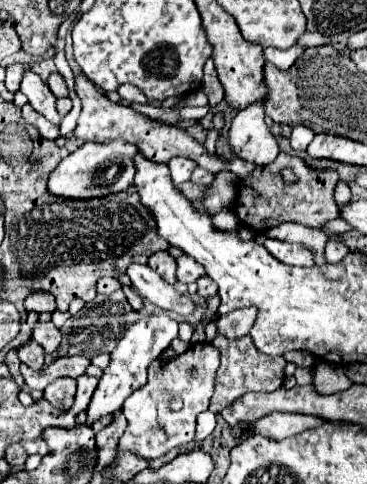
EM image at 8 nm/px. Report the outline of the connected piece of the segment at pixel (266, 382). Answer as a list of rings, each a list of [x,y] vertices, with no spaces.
[[[217,336],[215,346],[221,352],[221,366],[219,366],[217,376],[215,376],[215,394],[213,394],[211,406],[209,406],[209,410],[213,410],[215,414],[225,410],[225,406],[231,406],[241,394],[247,394],[247,392],[273,392],[273,390],[283,386],[283,380],[285,380],[283,368],[287,366],[283,356],[273,358],[273,356],[261,354],[253,346],[253,340],[249,336],[239,338],[239,340],[227,340],[223,336]]]

